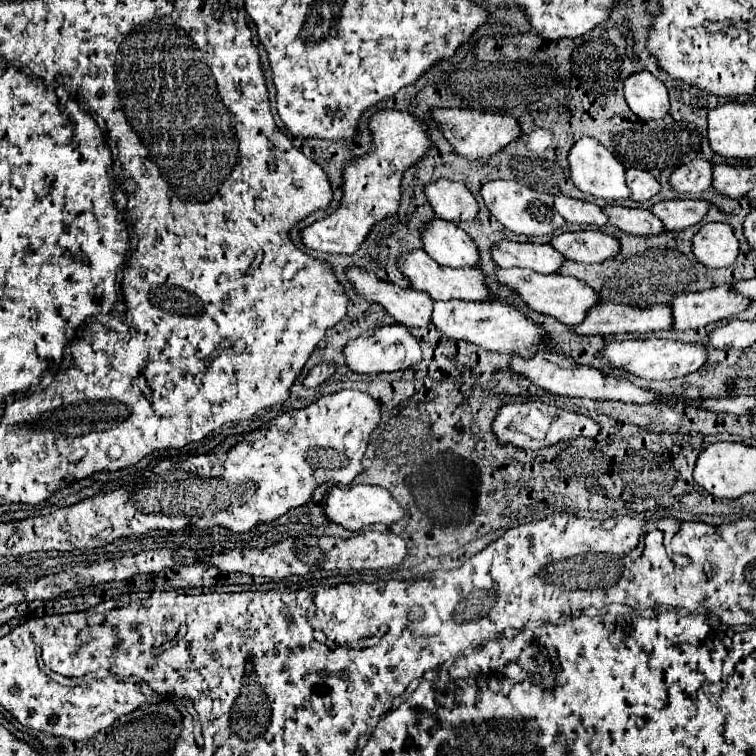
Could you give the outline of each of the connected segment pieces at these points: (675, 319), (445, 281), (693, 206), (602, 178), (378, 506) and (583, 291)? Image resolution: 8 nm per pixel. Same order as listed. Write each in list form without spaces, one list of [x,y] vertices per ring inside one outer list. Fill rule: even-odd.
[[[718,286],[702,292],[678,294],[670,300],[672,328],[688,330],[714,324],[718,320],[734,318],[748,308],[752,300],[730,292],[730,286]]]
[[[408,248],[406,254],[400,258],[398,268],[402,274],[408,278],[410,288],[418,292],[426,292],[432,296],[432,300],[488,300],[488,292],[484,286],[484,276],[478,268],[448,268],[436,264],[424,250],[418,248]]]
[[[664,200],[650,206],[650,212],[658,216],[664,224],[664,230],[684,230],[702,222],[708,212],[708,202],[704,200]]]
[[[580,138],[568,154],[570,178],[578,190],[602,200],[626,200],[630,190],[624,180],[624,166],[594,138]]]
[[[358,484],[358,486],[350,486],[350,488],[330,486],[320,504],[322,504],[324,516],[330,522],[336,522],[336,524],[340,524],[340,526],[344,526],[346,530],[352,530],[352,532],[358,532],[360,528],[364,528],[368,524],[376,524],[376,522],[390,526],[404,516],[404,510],[388,494],[388,490],[384,490],[380,486],[368,486],[368,484]]]
[[[510,268],[510,270],[498,270],[496,278],[500,284],[508,286],[514,294],[518,294],[518,298],[528,308],[544,316],[554,316],[564,324],[578,324],[586,316],[586,310],[590,310],[590,306],[600,302],[598,294],[590,286],[562,274],[538,274],[526,268]]]

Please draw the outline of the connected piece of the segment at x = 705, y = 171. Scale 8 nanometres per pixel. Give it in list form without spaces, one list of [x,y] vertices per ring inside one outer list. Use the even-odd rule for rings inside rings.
[[[694,160],[672,172],[670,186],[678,194],[694,196],[710,188],[710,178],[712,178],[712,164],[706,160]]]

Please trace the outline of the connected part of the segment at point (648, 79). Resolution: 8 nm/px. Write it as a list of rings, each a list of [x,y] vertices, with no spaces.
[[[636,72],[624,80],[624,96],[630,110],[642,120],[660,120],[670,110],[666,86],[650,72]]]

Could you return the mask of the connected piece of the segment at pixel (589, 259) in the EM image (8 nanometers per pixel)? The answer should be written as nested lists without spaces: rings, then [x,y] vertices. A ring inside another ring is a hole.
[[[580,230],[554,236],[552,248],[558,250],[566,260],[592,264],[612,258],[618,252],[618,240],[600,230]]]

